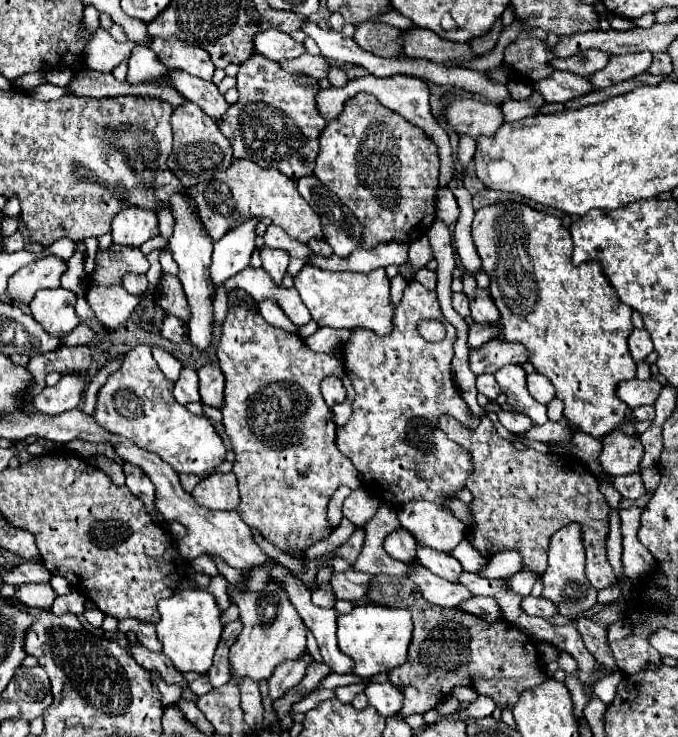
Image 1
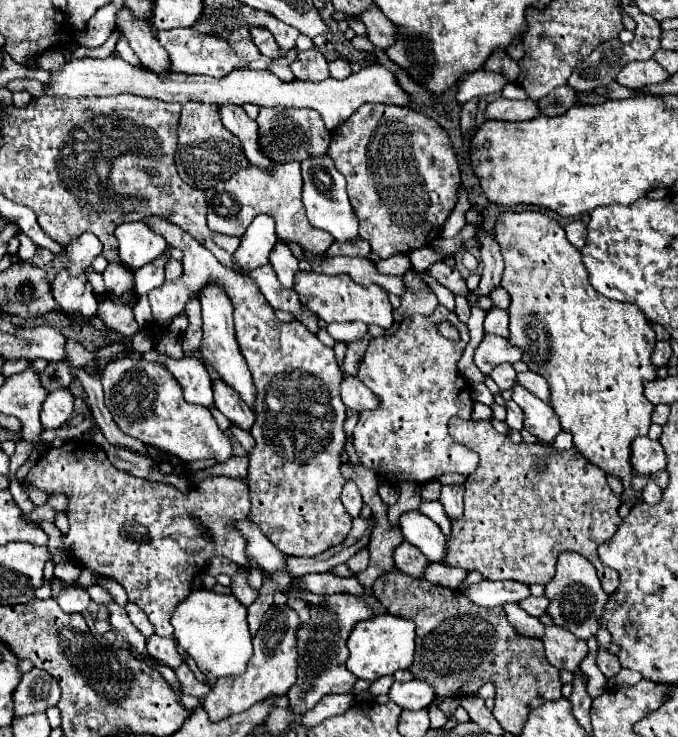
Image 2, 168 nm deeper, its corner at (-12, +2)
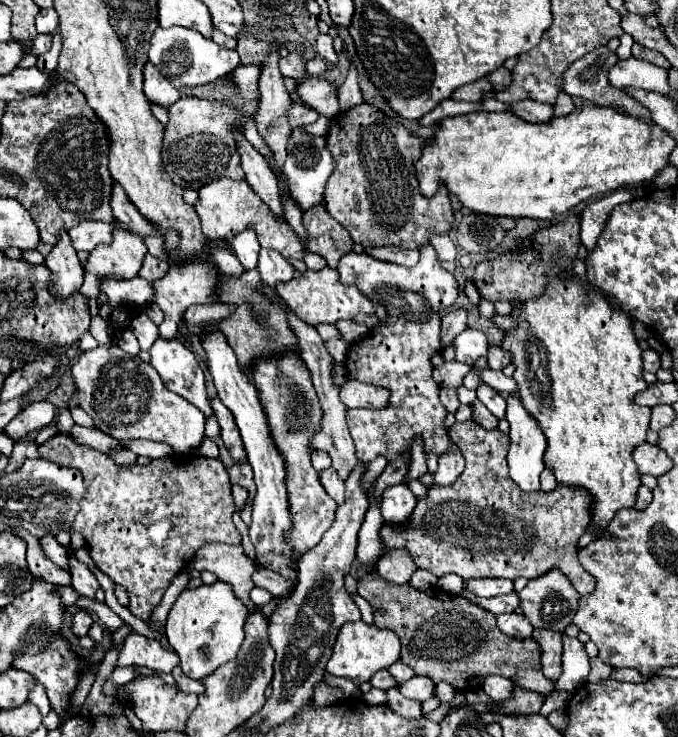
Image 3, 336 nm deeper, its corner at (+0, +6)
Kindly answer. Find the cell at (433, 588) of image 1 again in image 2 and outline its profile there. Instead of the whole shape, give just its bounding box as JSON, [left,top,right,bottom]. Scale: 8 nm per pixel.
[460,581,530,607]

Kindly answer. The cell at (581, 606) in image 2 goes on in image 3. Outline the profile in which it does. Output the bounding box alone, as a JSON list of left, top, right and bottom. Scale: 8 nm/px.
[518,569,578,631]

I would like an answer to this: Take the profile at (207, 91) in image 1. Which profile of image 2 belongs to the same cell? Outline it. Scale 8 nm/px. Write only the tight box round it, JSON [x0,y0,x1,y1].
[218,105,274,169]

